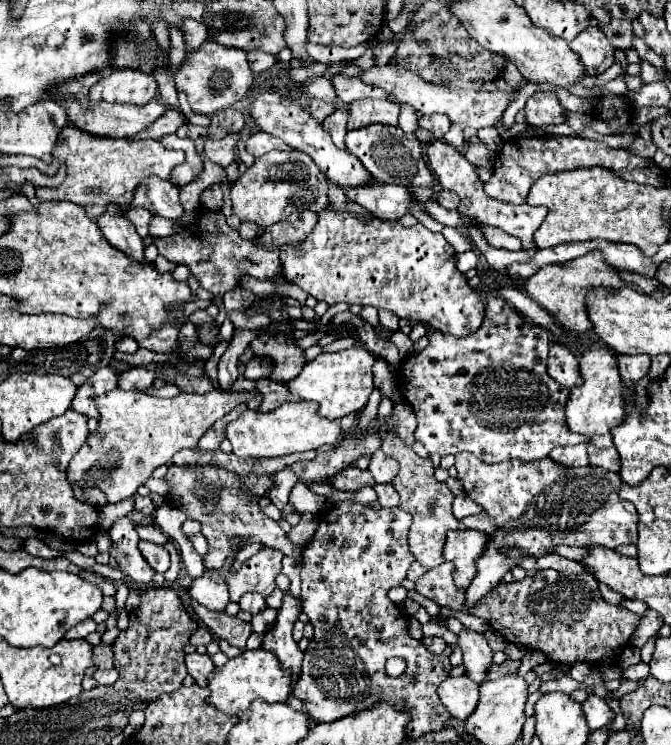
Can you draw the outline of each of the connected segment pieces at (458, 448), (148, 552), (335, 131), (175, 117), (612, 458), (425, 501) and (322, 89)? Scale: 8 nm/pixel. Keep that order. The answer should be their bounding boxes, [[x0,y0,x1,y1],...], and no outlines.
[[400,298,588,464],[140,542,170,574],[324,106,348,148],[130,110,184,140],[588,446,620,472],[382,432,458,568],[306,74,336,102]]

